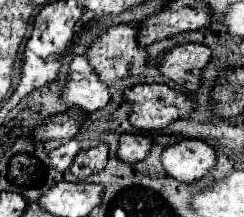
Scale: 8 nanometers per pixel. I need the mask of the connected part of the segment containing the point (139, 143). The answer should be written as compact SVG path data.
M121 134L119 136L119 148L117 158L125 164L135 164L147 156L151 148L151 140L143 134Z

